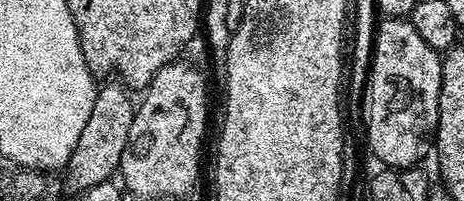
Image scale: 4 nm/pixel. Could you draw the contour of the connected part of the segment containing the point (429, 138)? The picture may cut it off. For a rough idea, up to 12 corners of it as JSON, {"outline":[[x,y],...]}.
{"outline":[[412,19],[376,25],[364,87],[387,168],[430,155],[441,56]]}

